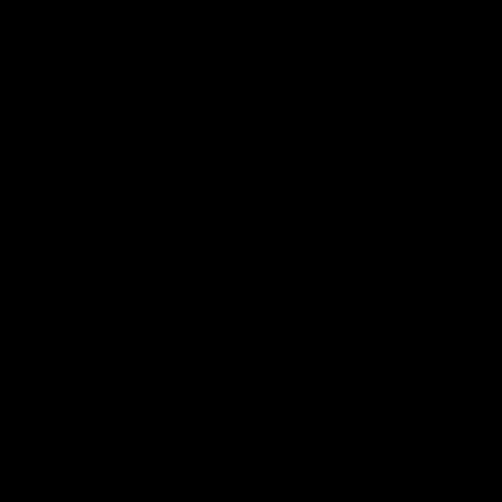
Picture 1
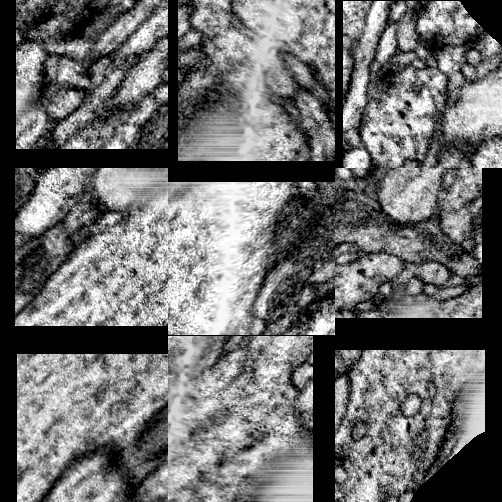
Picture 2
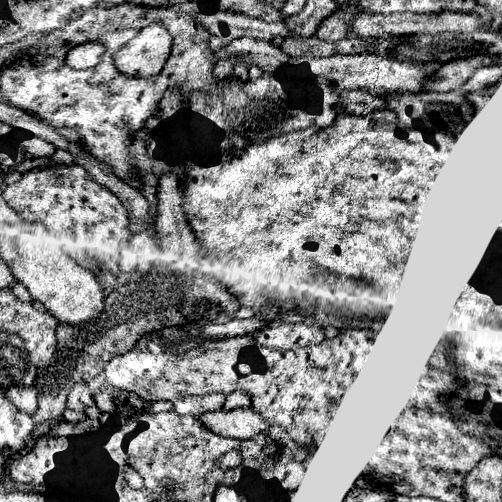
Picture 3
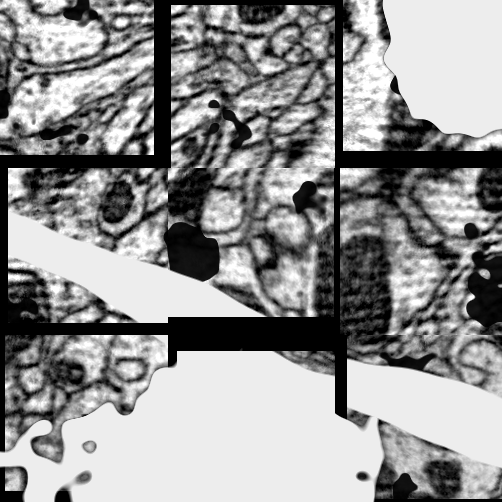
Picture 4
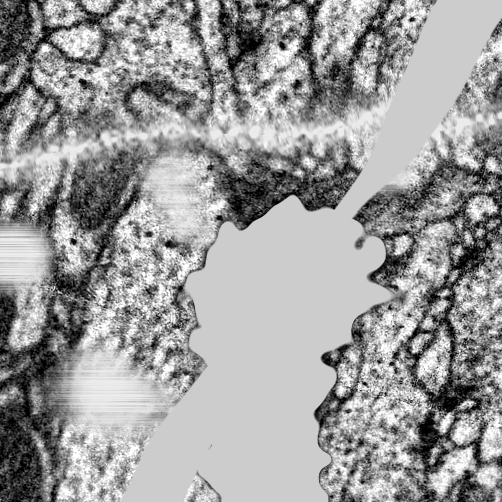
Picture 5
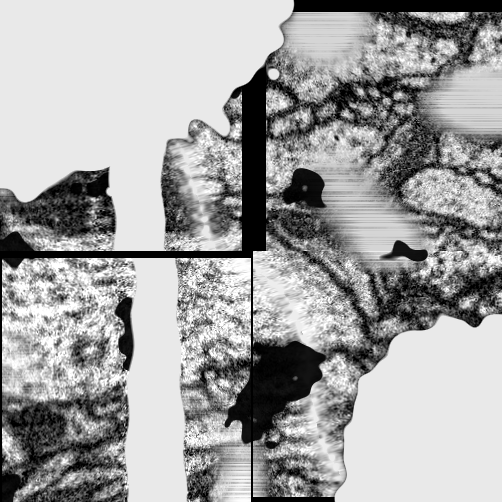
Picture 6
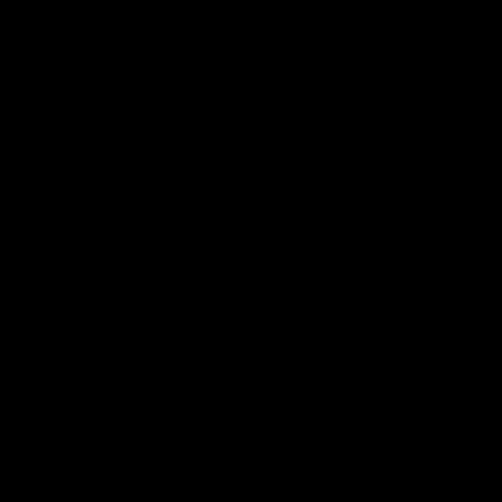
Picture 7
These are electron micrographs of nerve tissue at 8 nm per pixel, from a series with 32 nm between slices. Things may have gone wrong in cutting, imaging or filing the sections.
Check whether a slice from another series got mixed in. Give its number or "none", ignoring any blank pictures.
4

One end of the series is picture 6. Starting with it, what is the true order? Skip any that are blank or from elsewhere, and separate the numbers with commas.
6, 3, 2, 5

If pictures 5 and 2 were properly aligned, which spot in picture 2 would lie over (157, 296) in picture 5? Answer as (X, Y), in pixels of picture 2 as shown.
(151, 270)

